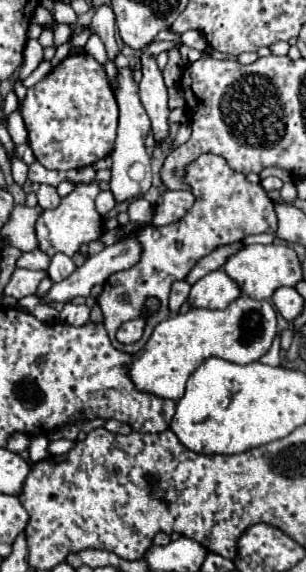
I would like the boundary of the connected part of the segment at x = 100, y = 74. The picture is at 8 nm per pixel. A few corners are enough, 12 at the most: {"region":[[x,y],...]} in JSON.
{"region":[[89,53],[21,101],[45,169],[107,157],[117,101]]}

